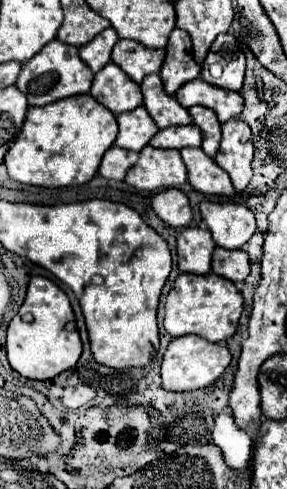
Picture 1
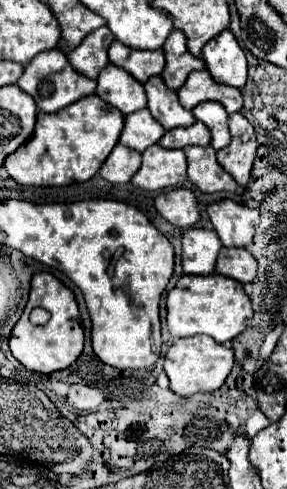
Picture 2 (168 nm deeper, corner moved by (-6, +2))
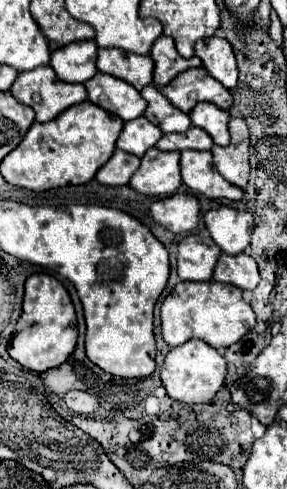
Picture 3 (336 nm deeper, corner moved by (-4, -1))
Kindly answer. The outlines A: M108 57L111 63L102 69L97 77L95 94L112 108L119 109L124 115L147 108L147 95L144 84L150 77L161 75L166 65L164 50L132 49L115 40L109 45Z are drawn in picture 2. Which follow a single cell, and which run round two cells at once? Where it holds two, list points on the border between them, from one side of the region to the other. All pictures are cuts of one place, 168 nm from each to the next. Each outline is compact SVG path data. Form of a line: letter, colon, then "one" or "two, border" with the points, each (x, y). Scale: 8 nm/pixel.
A: two, border (111, 63), (129, 72), (143, 84)

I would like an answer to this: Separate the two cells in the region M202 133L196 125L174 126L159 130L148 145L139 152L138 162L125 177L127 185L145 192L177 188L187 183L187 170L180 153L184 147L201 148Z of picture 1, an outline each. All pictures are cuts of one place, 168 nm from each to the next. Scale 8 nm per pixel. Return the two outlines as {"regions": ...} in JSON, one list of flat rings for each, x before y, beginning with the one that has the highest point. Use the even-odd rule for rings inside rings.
{"regions":[[[196,125,174,126,159,130,149,144,157,149,176,149,184,147,201,148,202,133]],[[145,145,138,162,126,174,125,182,137,190,153,193,182,186,187,183,187,170,180,150]]]}

